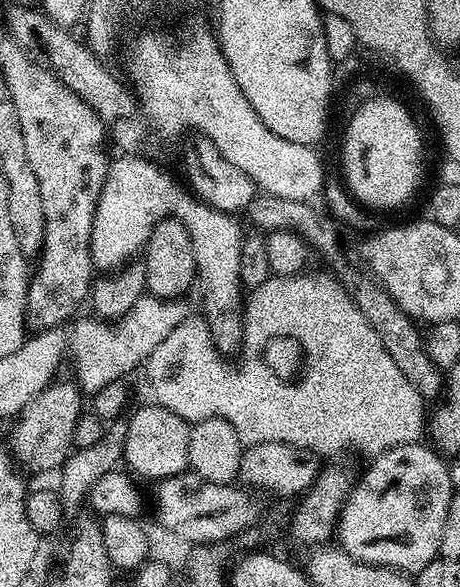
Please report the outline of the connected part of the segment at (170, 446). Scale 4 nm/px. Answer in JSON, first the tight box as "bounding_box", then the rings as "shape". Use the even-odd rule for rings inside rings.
{"bounding_box":[123,402,190,482],"shape":[[[149,402],[124,425],[126,434],[123,460],[129,463],[130,473],[150,476],[153,482],[160,482],[166,476],[177,476],[189,468],[189,430],[190,421],[179,418],[171,410],[162,408],[156,402]]]}

